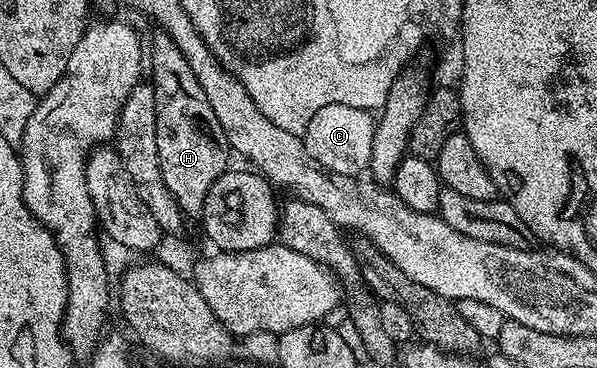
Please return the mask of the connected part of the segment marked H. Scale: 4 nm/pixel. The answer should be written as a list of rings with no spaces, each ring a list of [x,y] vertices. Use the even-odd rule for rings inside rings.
[[[157,32],[154,36],[153,47],[147,50],[147,66],[153,69],[151,85],[157,101],[155,136],[159,144],[161,175],[181,211],[186,216],[200,215],[211,184],[215,184],[230,165],[229,141],[211,109],[207,92],[203,92],[203,84],[199,84],[199,76],[191,72],[187,56],[183,56],[179,44],[175,44],[169,34]]]

